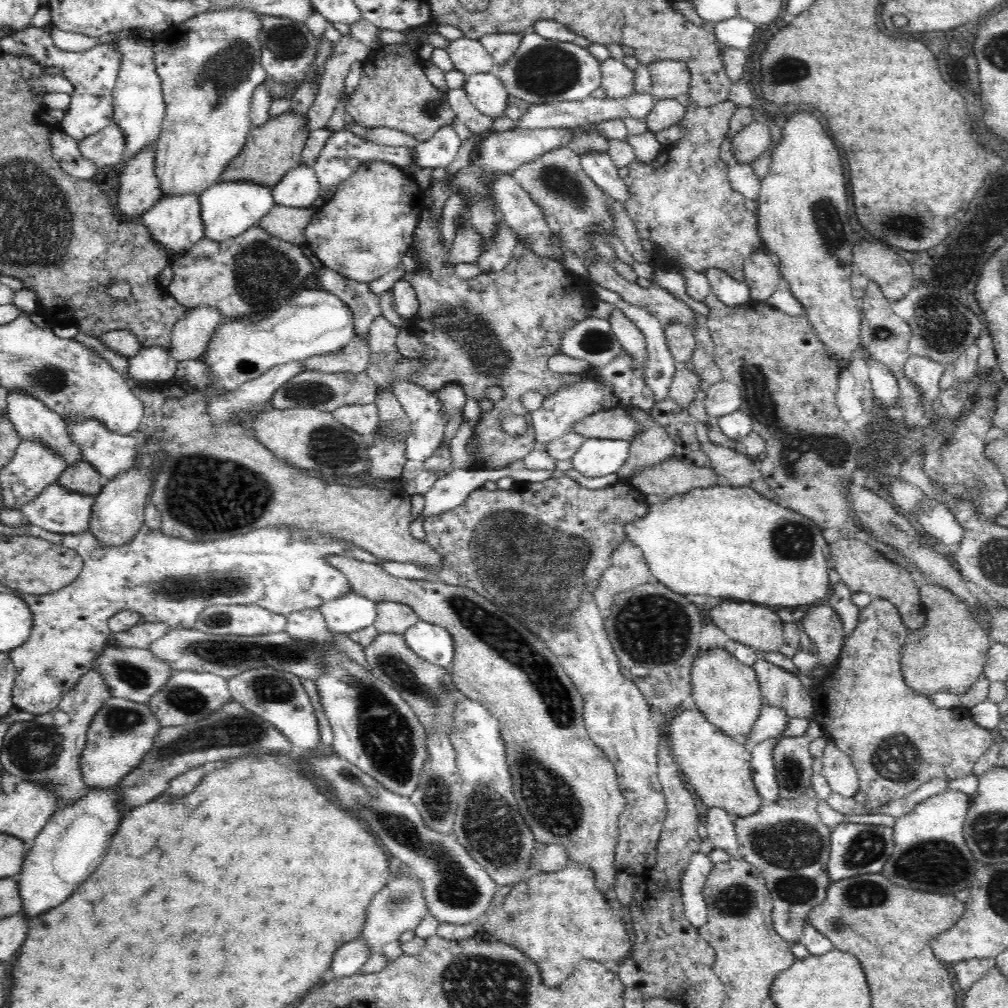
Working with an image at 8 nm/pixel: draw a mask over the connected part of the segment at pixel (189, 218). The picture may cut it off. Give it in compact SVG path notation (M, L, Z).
M162 197L161 202L156 204L156 207L141 220L141 223L148 229L149 236L159 246L161 252L165 252L169 262L192 254L192 248L202 238L205 238L198 200L200 197L173 197L170 199Z

